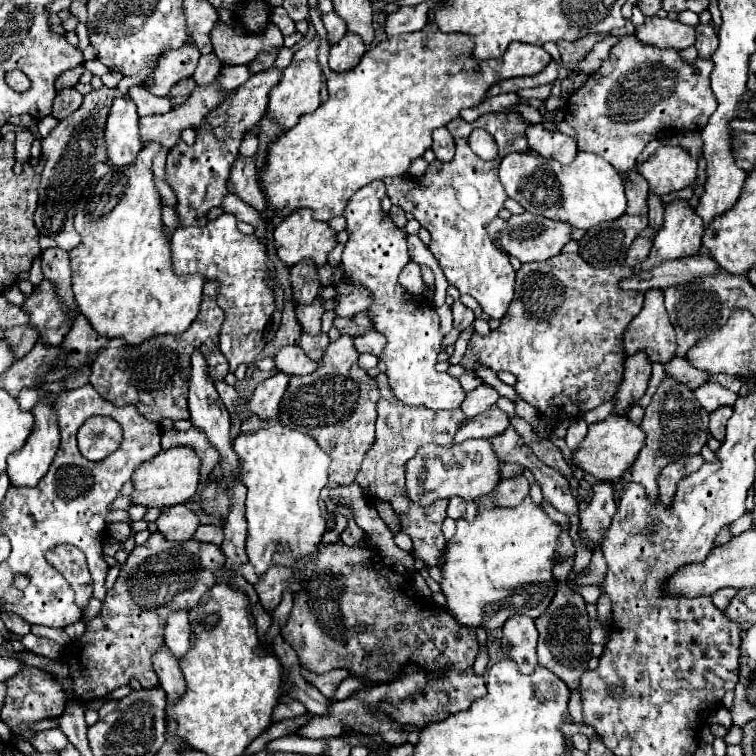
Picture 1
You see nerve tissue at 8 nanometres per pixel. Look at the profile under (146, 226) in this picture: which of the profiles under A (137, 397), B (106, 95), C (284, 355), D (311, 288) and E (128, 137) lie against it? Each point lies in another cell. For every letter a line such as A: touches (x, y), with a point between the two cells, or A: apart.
A: touches (143, 342)
B: touches (77, 204)
C: apart
D: apart
E: touches (135, 158)

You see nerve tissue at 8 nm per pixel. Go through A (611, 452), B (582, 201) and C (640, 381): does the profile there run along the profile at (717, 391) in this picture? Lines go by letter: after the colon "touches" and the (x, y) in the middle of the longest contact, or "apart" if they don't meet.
A: apart
B: apart
C: apart

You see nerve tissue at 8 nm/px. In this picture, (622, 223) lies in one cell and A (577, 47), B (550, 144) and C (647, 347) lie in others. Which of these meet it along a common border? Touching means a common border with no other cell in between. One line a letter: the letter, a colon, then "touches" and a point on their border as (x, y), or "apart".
A: apart
B: apart
C: apart

